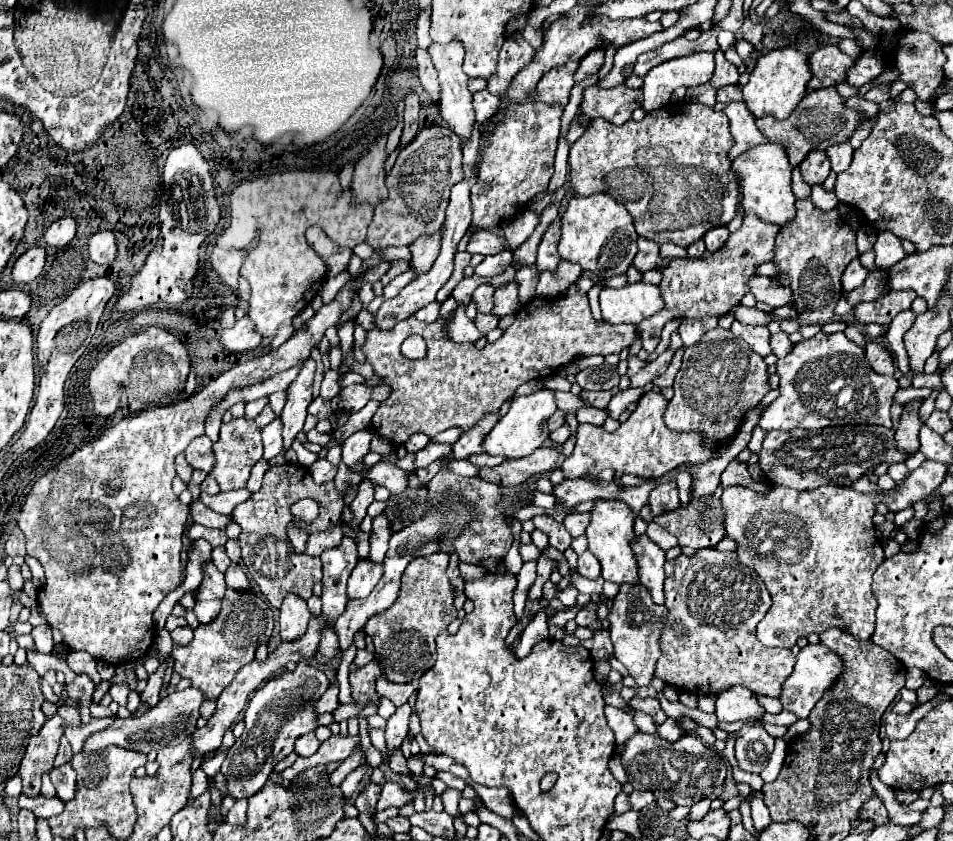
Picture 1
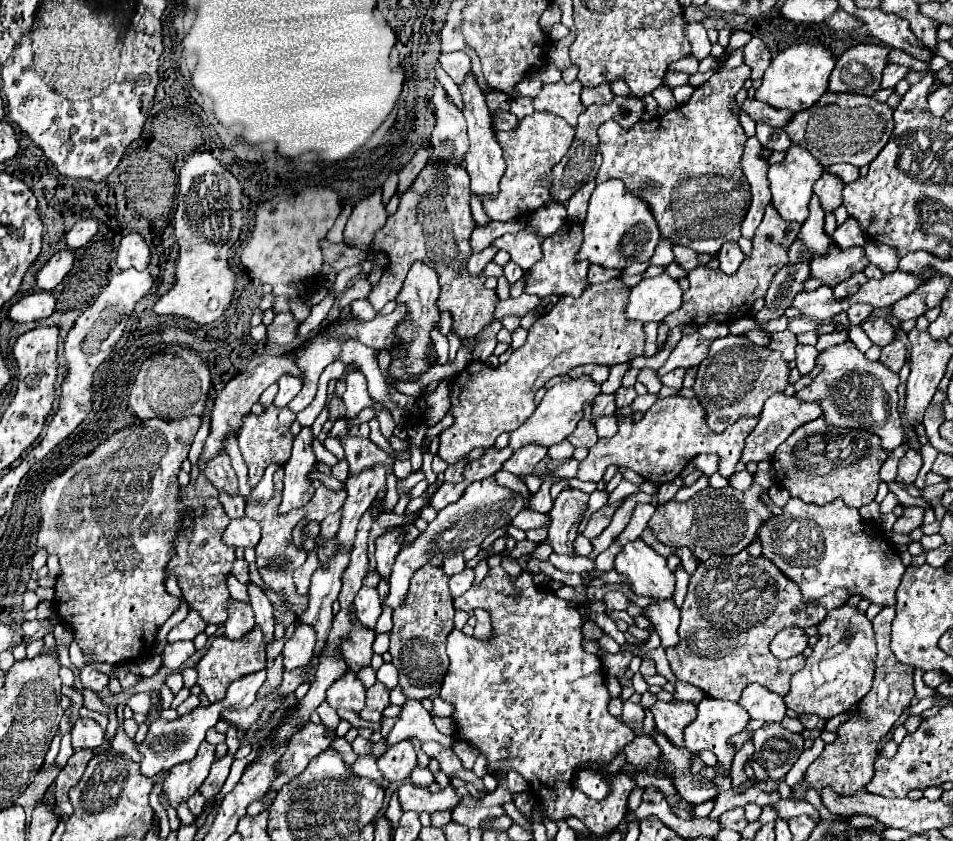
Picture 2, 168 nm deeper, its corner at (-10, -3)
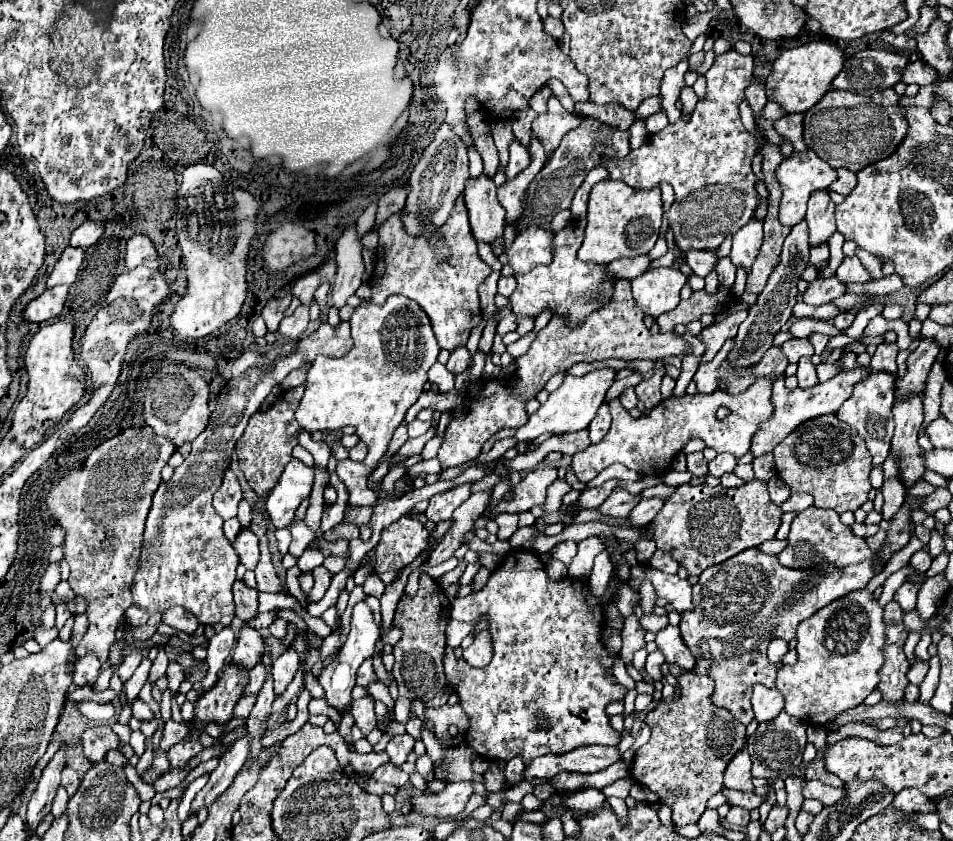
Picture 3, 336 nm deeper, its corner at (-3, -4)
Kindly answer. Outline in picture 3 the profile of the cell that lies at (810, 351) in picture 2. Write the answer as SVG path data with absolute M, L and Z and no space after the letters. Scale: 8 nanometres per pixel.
M801 358L799 360L799 370L797 370L797 378L799 378L799 388L809 388L817 384L817 374L815 374L815 366L809 358Z

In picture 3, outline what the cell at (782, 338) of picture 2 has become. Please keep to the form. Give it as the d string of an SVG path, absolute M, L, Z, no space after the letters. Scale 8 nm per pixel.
M791 338L781 344L781 350L789 362L797 362L801 356L813 356L813 346L807 338Z

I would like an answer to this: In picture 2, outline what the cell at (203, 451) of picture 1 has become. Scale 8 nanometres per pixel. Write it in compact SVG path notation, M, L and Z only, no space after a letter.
M222 453L222 457L214 457L214 461L206 465L206 477L218 491L224 491L228 495L238 495L238 479L230 465L230 457L226 453Z

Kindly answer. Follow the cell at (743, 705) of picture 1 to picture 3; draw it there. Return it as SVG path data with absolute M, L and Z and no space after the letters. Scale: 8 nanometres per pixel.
M755 684L751 704L753 704L755 720L757 722L769 722L783 710L785 702L783 702L783 696L779 694L777 688L765 688L761 684Z

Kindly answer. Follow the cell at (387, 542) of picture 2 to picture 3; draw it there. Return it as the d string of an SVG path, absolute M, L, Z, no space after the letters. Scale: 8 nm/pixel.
M371 574L371 576L365 580L363 590L365 590L365 594L371 594L371 596L381 598L381 594L383 594L383 590L385 590L385 584L381 582L381 578L379 578L377 574Z

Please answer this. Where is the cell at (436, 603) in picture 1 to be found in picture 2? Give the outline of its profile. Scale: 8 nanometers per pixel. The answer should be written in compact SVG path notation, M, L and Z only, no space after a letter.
M420 567L410 583L404 605L394 609L394 627L390 631L392 665L400 673L400 685L408 699L438 697L440 685L448 669L446 637L454 629L454 605L448 589L448 575L440 567Z

